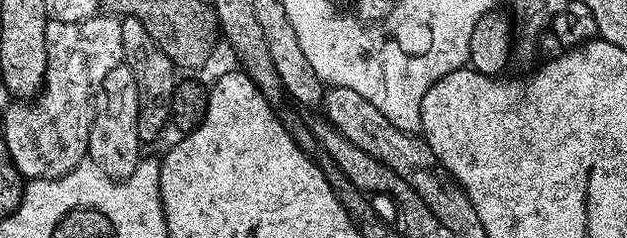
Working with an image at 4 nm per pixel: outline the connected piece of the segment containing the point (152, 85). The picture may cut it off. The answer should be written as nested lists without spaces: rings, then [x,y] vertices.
[[[126,16],[121,20],[123,30],[124,63],[128,64],[131,74],[135,74],[135,86],[139,86],[139,130],[138,138],[142,145],[149,146],[152,140],[157,140],[170,123],[169,107],[173,97],[173,87],[177,85],[178,73],[171,58],[155,44],[150,34],[144,29],[138,18]]]

